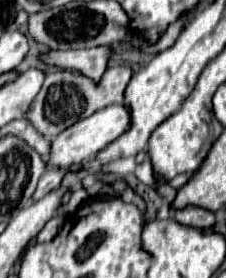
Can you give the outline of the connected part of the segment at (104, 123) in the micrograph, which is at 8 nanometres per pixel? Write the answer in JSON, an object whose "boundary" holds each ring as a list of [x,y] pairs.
{"boundary":[[[109,105],[97,113],[93,113],[87,119],[77,121],[75,125],[71,125],[69,129],[65,129],[57,141],[53,141],[53,151],[51,151],[51,163],[55,163],[57,167],[69,167],[73,163],[81,163],[87,161],[91,157],[95,157],[99,151],[103,151],[109,143],[113,143],[119,135],[123,135],[125,131],[129,131],[131,127],[131,111],[127,105]]]}

